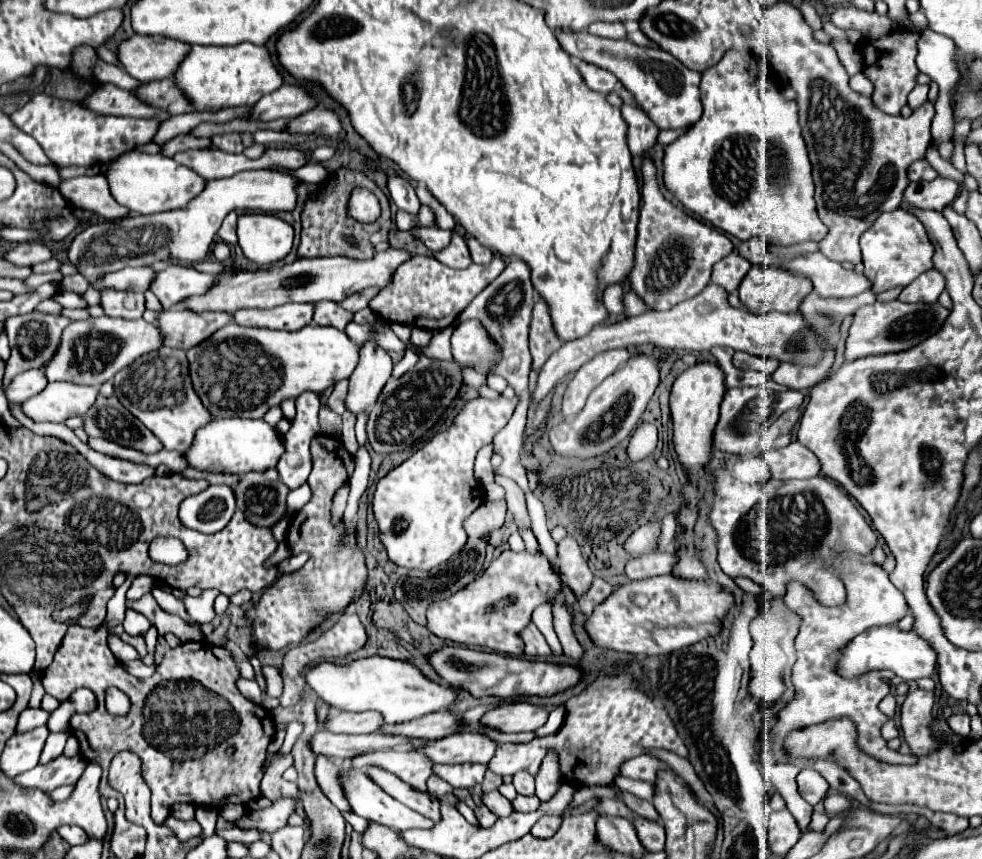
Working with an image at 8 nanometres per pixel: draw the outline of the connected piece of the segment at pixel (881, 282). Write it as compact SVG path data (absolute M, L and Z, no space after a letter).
M905 209L881 213L877 221L861 235L861 253L865 265L865 277L871 281L873 293L883 293L895 287L907 287L921 273L933 269L935 247L923 227L923 223Z

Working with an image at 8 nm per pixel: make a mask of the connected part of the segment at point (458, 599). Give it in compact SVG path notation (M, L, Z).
M503 551L473 583L427 607L427 629L445 641L469 647L477 645L493 653L521 657L525 645L519 633L531 623L533 609L543 603L555 603L555 597L561 591L561 577L553 571L549 559L541 551L535 555L529 551Z

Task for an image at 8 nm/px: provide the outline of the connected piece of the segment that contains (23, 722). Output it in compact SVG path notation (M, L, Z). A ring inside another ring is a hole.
M27 707L27 709L19 715L17 733L27 733L29 729L35 729L35 727L39 727L39 725L45 725L47 719L49 719L49 715L51 715L51 713L45 711L45 709L41 709L41 707L37 707L37 709Z

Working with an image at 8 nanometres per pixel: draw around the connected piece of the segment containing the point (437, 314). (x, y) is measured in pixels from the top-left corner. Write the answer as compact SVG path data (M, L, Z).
M415 255L413 261L407 261L405 265L401 265L401 269L397 269L393 285L389 285L389 289L381 289L369 301L369 307L385 321L439 331L453 325L459 313L503 271L503 267L505 261L497 255L493 257L491 265L471 263L467 269L449 269L435 257Z

